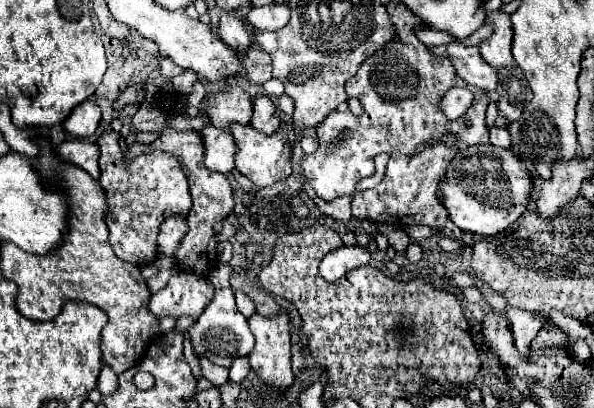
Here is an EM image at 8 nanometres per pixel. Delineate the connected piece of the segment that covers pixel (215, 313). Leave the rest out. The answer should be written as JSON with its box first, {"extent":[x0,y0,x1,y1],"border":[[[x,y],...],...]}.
{"extent":[189,262,255,368],"border":[[[221,262],[215,266],[215,270],[211,270],[211,274],[207,274],[207,280],[215,286],[215,298],[207,304],[207,310],[203,310],[203,314],[197,318],[197,322],[189,330],[189,340],[193,344],[195,356],[197,358],[205,356],[209,362],[223,366],[223,368],[231,368],[231,364],[233,364],[231,360],[247,356],[255,344],[253,332],[249,330],[249,324],[247,324],[247,318],[235,306],[229,278],[231,278],[231,266],[221,264]]]}

